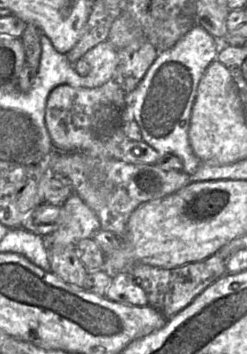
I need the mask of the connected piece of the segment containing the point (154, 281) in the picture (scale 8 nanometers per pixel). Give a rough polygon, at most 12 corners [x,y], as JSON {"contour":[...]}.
{"contour":[[212,255],[172,269],[130,270],[170,319],[226,273]]}

